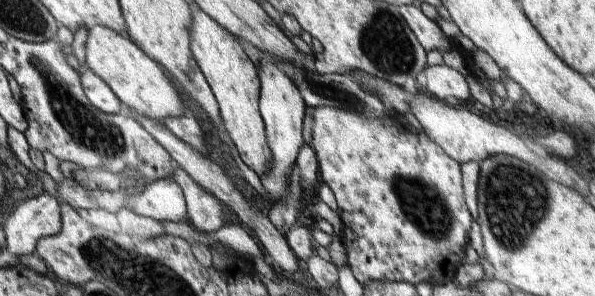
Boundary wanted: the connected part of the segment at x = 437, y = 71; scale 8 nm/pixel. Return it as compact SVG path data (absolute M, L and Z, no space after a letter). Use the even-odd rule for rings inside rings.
M434 65L427 67L426 91L438 100L446 97L455 97L460 101L471 99L470 89L466 81L466 76L461 75L448 65Z

